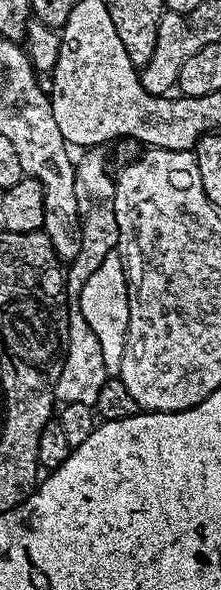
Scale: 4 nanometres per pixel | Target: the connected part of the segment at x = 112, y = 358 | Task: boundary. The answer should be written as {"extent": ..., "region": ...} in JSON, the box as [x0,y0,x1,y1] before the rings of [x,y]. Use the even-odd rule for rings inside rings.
{"extent":[76,253,128,376],"region":[[[115,253],[100,261],[100,265],[92,272],[92,277],[84,281],[84,289],[80,289],[76,310],[82,314],[79,315],[81,322],[92,329],[96,341],[100,343],[100,354],[104,357],[107,376],[117,376],[128,333],[128,281],[121,255]]]}

